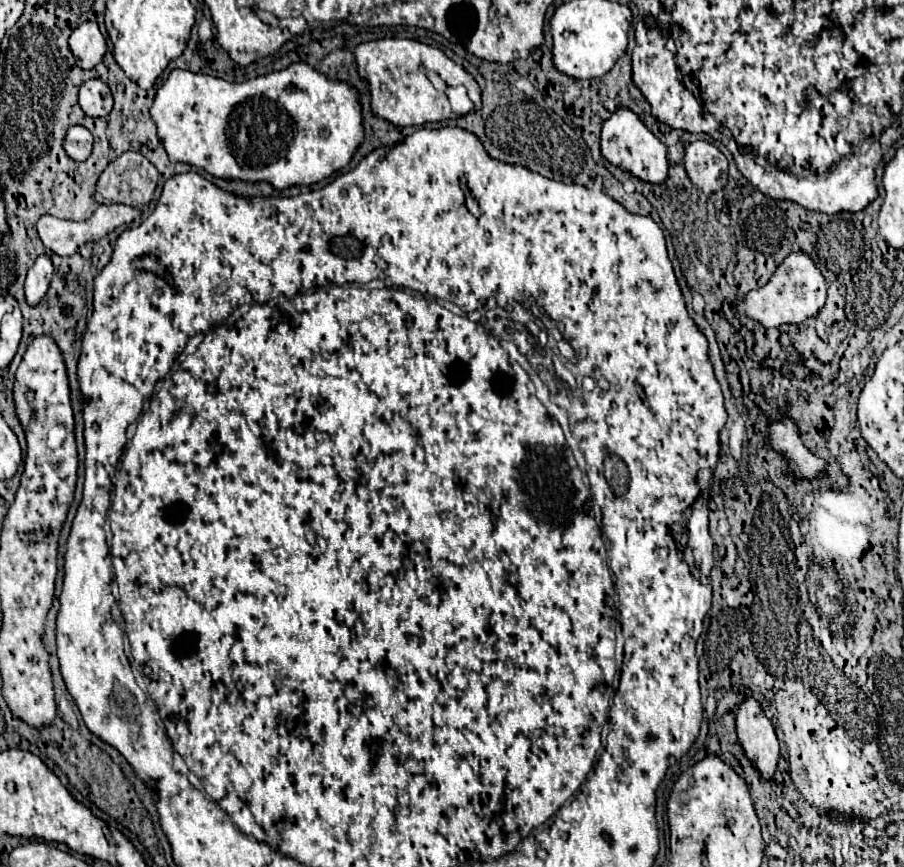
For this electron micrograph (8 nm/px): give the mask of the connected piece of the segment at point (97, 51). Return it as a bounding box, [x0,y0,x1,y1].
[69,22,107,70]

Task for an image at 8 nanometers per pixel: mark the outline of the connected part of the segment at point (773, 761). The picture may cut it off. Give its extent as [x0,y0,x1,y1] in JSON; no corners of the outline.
[737,698,779,778]

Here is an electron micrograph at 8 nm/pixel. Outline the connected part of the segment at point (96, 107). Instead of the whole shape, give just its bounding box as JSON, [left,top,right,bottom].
[79,78,113,116]

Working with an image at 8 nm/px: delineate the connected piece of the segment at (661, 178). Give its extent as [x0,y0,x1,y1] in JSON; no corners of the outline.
[601,108,669,184]

